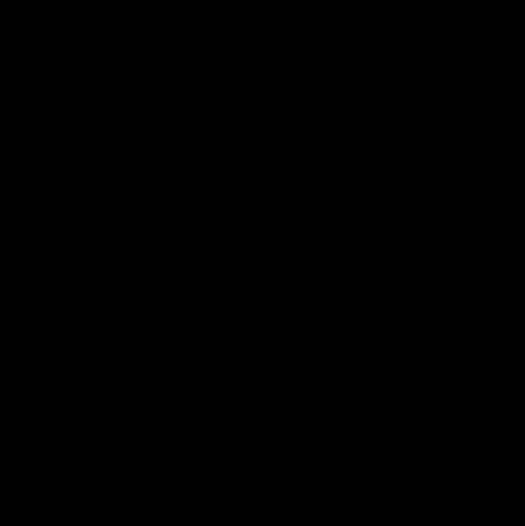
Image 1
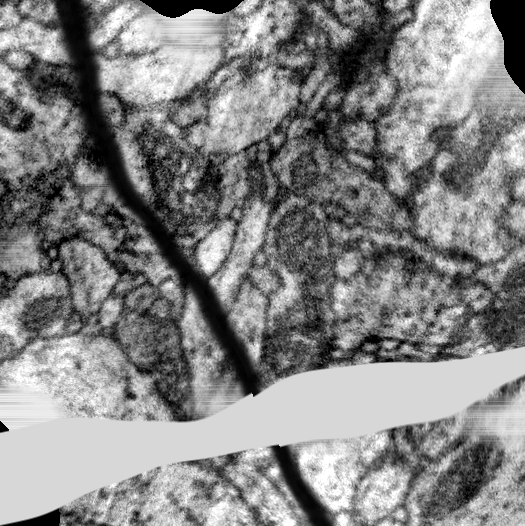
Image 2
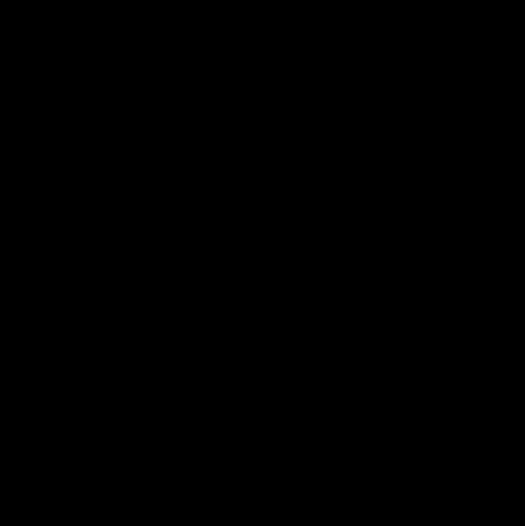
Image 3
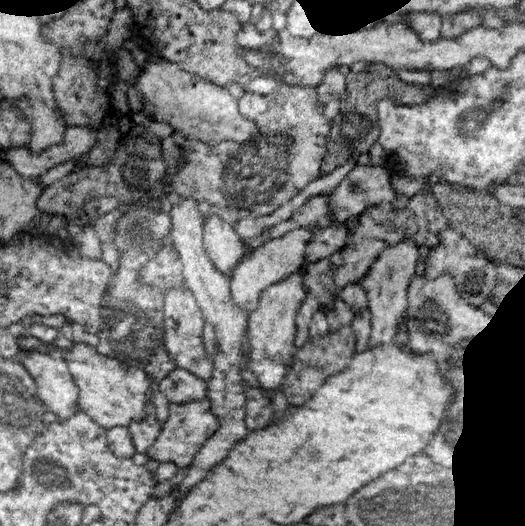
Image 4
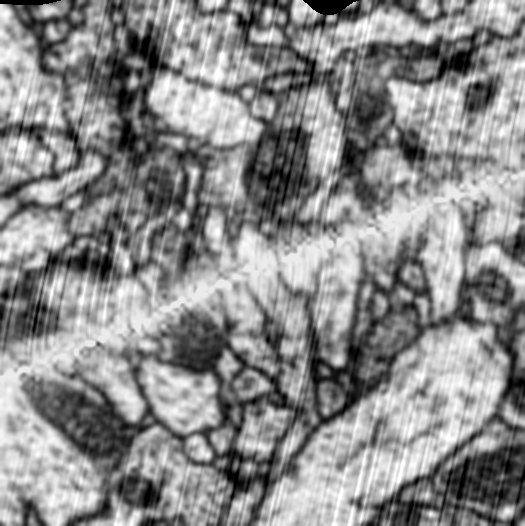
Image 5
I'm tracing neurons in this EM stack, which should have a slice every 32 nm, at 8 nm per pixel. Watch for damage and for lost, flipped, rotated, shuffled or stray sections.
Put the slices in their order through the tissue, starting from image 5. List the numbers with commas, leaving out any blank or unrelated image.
5, 4, 2

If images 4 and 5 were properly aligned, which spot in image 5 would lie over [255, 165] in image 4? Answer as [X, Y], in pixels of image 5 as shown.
[275, 163]

